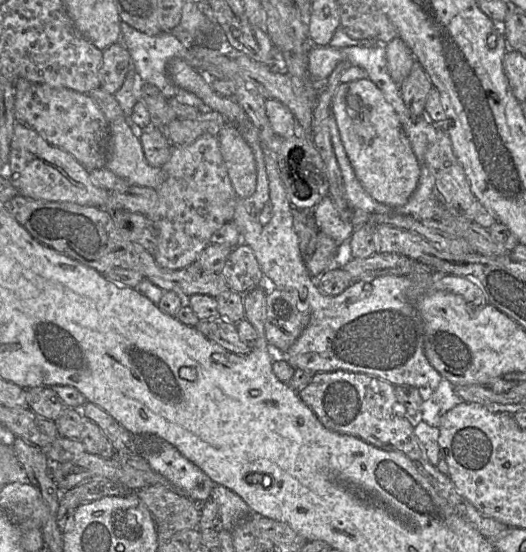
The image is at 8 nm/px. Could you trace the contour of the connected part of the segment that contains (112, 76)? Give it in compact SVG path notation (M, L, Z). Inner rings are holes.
M121 42L106 48L99 69L100 88L114 96L123 85L129 66L130 53Z

